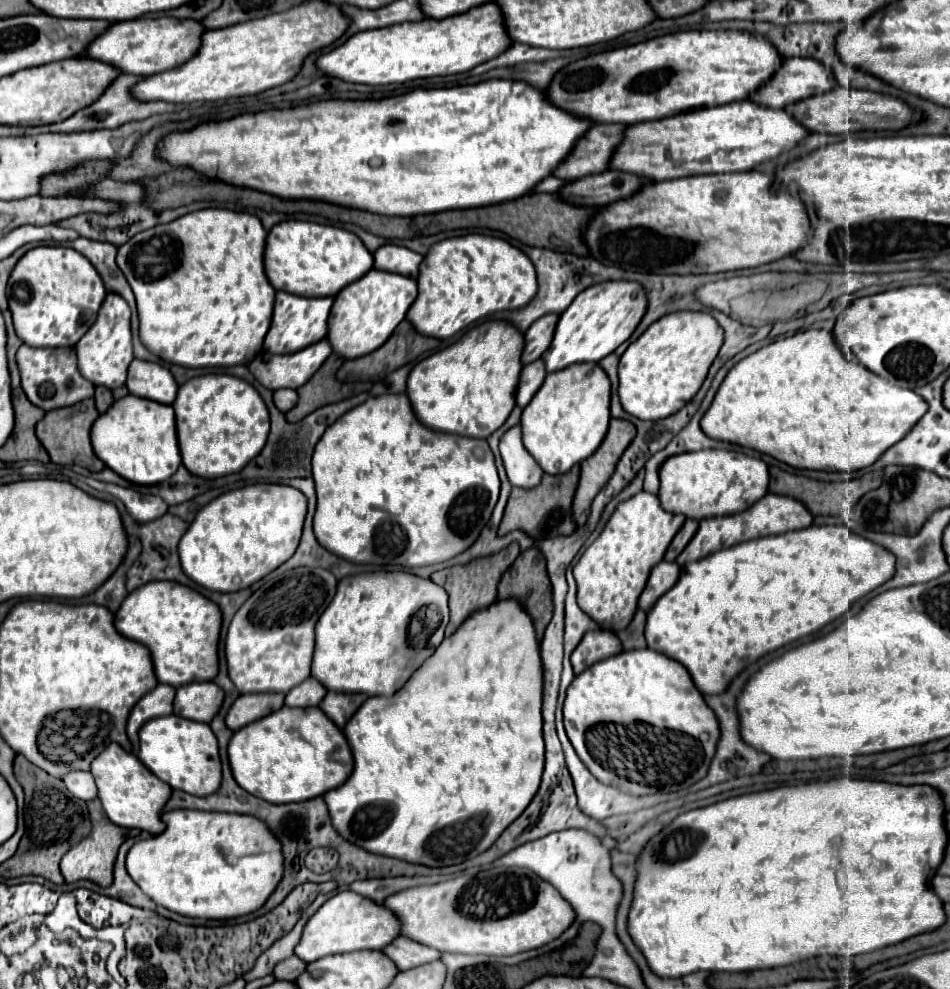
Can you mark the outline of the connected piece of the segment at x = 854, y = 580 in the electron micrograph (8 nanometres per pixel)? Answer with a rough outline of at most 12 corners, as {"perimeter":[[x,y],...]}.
{"perimeter":[[848,526],[682,568],[650,650],[722,694],[894,574]]}

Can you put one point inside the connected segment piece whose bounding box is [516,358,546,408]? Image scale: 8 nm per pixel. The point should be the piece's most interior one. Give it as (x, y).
(533, 375)

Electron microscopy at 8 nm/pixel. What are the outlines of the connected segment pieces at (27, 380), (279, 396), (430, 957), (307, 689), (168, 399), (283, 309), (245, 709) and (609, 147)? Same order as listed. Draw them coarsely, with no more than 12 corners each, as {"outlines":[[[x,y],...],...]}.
{"outlines":[[[74,348],[16,352],[22,390],[42,410],[94,396]],[[274,390],[274,404],[280,412],[294,408],[296,390]],[[398,936],[384,948],[398,970],[410,970],[442,956]],[[306,678],[286,694],[286,706],[318,706],[328,690]],[[144,360],[128,368],[134,396],[172,404],[178,392],[168,368]],[[276,292],[264,350],[292,354],[328,332],[334,298]],[[242,694],[226,716],[230,730],[284,706],[284,694]],[[596,124],[556,170],[576,180],[608,170],[626,126]]]}

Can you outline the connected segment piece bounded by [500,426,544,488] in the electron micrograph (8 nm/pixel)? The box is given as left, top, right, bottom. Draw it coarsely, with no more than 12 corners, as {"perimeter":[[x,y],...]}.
{"perimeter":[[520,426],[500,438],[512,486],[534,488],[544,472],[524,450]]}

